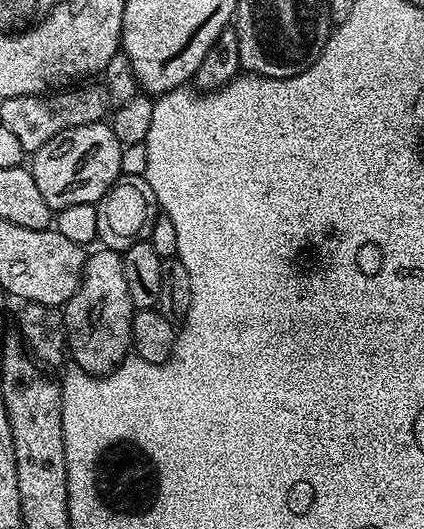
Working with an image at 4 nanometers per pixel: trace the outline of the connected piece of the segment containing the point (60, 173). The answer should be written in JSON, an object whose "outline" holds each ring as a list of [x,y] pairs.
{"outline":[[[104,120],[87,123],[79,127],[71,127],[67,131],[59,131],[53,139],[47,139],[38,149],[31,153],[31,172],[35,179],[35,187],[47,199],[50,210],[56,211],[63,207],[71,207],[75,203],[97,203],[109,192],[117,178],[122,176],[121,151],[123,146],[111,131],[111,127]]]}

